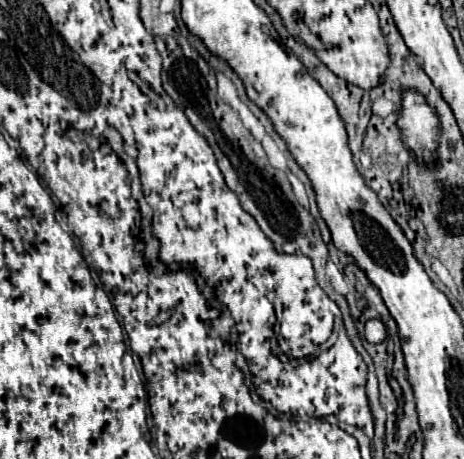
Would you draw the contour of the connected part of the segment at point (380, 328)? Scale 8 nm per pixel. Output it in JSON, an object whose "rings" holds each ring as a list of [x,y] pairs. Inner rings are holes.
{"rings":[[[368,320],[366,322],[366,330],[364,330],[364,336],[370,344],[378,344],[386,338],[386,328],[382,324],[382,320]]]}

